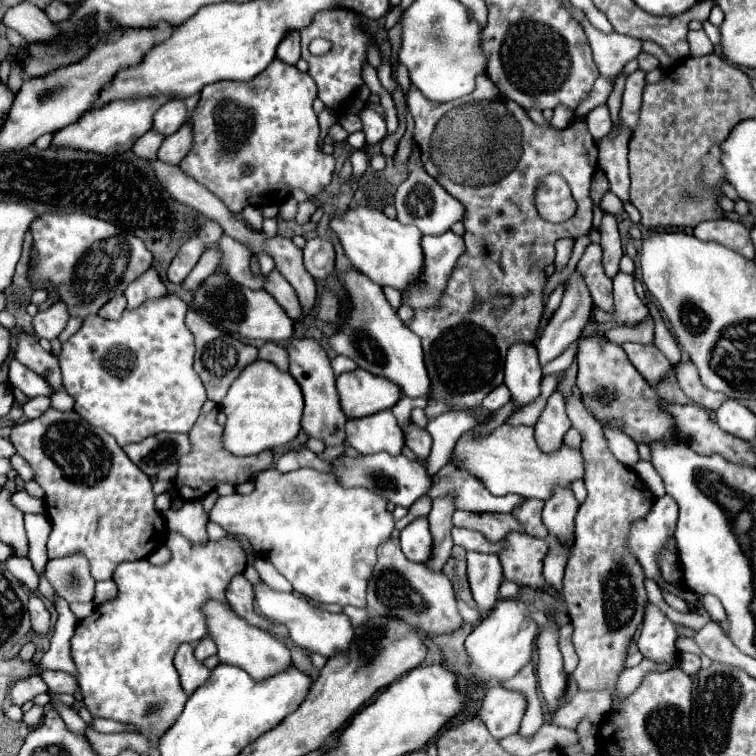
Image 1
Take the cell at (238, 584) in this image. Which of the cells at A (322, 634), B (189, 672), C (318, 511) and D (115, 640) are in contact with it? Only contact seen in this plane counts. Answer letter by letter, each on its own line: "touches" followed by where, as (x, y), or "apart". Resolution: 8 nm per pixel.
A: touches (257, 609)
B: apart
C: apart
D: touches (228, 584)

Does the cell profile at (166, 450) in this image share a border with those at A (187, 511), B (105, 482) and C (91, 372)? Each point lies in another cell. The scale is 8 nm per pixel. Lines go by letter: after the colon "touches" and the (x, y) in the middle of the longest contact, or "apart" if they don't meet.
A: apart
B: touches (134, 463)
C: touches (154, 435)

